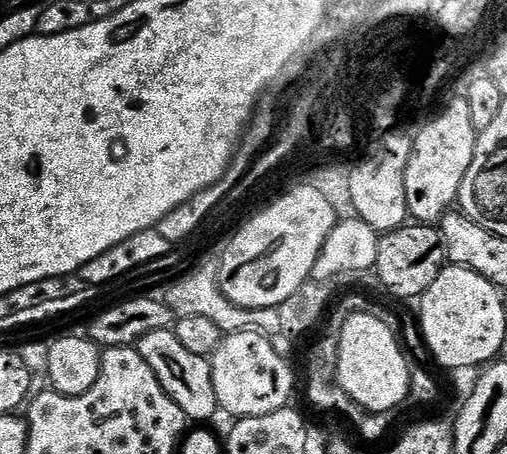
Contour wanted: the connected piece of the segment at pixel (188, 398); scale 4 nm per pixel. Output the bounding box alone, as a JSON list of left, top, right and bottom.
[137,328,220,421]

